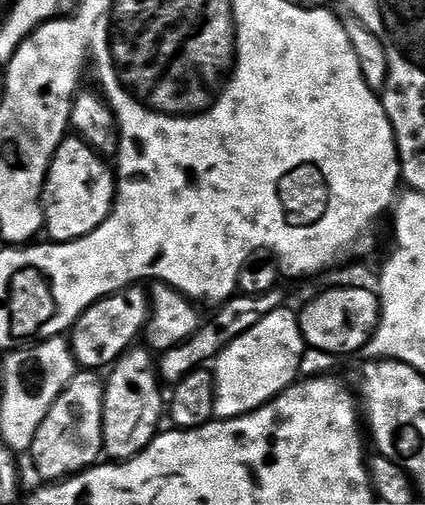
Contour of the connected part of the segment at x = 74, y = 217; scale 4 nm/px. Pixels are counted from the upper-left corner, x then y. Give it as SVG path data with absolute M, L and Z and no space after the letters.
M65 137L52 153L48 176L43 190L44 225L47 238L54 243L69 243L88 235L112 211L116 202L117 176L113 168L106 164L105 156L100 155L88 143L75 137Z

